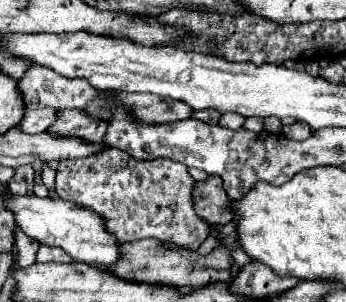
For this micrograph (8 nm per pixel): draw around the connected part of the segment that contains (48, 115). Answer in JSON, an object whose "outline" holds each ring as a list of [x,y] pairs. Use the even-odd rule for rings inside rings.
{"outline":[[[53,107],[33,109],[33,111],[27,111],[27,117],[23,117],[23,123],[19,123],[19,127],[27,133],[41,133],[41,131],[47,131],[57,121],[57,115],[59,111]]]}

